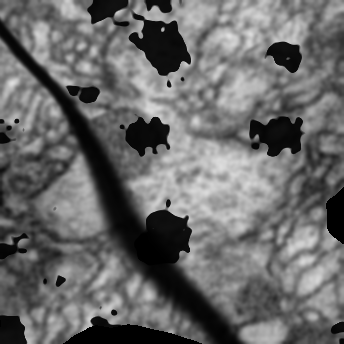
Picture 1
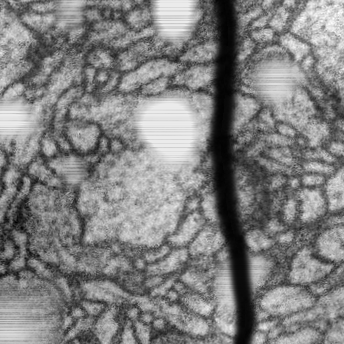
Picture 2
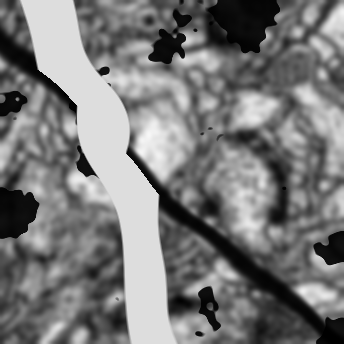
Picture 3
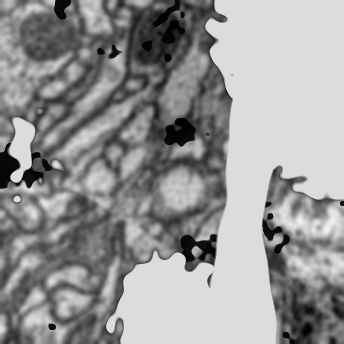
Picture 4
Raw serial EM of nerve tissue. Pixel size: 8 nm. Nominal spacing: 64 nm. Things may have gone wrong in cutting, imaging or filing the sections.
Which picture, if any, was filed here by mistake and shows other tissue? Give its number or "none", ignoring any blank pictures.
4

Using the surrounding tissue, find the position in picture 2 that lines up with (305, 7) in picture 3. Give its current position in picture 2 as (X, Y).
(272, 9)

